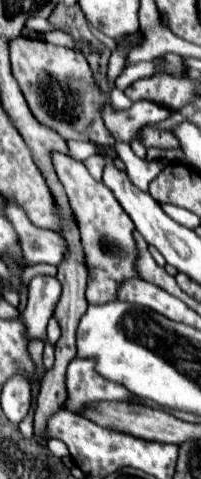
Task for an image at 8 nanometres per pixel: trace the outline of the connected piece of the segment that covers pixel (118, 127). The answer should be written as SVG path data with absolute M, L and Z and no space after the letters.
M105 102L101 108L101 116L113 138L117 142L129 144L143 126L157 124L169 118L169 110L151 102L135 102L127 110L117 110Z

